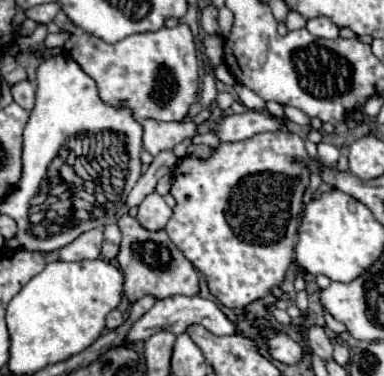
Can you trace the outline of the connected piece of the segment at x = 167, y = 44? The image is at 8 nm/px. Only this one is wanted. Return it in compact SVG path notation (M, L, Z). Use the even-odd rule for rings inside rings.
M185 23L163 27L153 33L129 35L115 45L79 31L77 35L71 35L67 47L69 55L75 57L83 71L95 79L103 101L111 105L123 105L123 101L127 101L137 121L147 117L157 121L181 121L199 93L197 47L191 29Z

